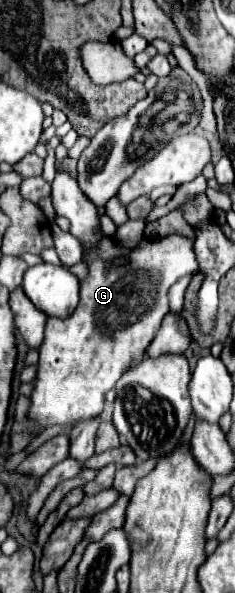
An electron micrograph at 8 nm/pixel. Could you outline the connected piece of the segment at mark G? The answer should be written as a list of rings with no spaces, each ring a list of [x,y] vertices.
[[[171,234],[171,236],[161,238],[161,240],[143,240],[143,242],[139,244],[139,248],[129,254],[129,260],[131,260],[129,268],[123,268],[123,270],[119,272],[119,268],[113,266],[109,274],[103,274],[105,262],[107,262],[109,258],[113,260],[115,256],[119,256],[119,246],[117,246],[117,244],[113,242],[113,238],[111,238],[111,242],[107,242],[107,246],[103,246],[103,258],[99,258],[99,262],[95,262],[95,264],[87,264],[87,266],[89,266],[89,274],[87,274],[87,278],[81,282],[79,306],[75,308],[75,312],[73,312],[69,318],[63,318],[63,320],[61,320],[61,318],[49,318],[49,320],[47,320],[47,326],[45,326],[45,340],[43,340],[43,344],[41,344],[41,348],[39,348],[37,378],[35,378],[35,382],[33,382],[35,388],[33,388],[33,392],[31,392],[31,406],[29,406],[29,410],[27,410],[27,418],[29,418],[31,424],[39,424],[39,426],[43,426],[43,428],[47,428],[47,426],[75,426],[75,424],[81,422],[81,420],[99,418],[101,412],[103,412],[103,406],[105,406],[105,392],[113,390],[115,384],[117,384],[117,380],[119,380],[129,368],[133,368],[137,362],[141,362],[141,360],[145,358],[147,346],[151,344],[151,340],[153,340],[153,336],[157,334],[157,330],[159,330],[159,326],[161,326],[165,314],[169,312],[169,304],[167,304],[167,290],[169,290],[169,286],[175,284],[175,282],[177,282],[179,278],[183,278],[183,276],[193,276],[193,274],[199,270],[199,262],[197,262],[197,256],[195,256],[195,250],[193,250],[193,242],[191,242],[189,238],[179,238],[179,234]]]

